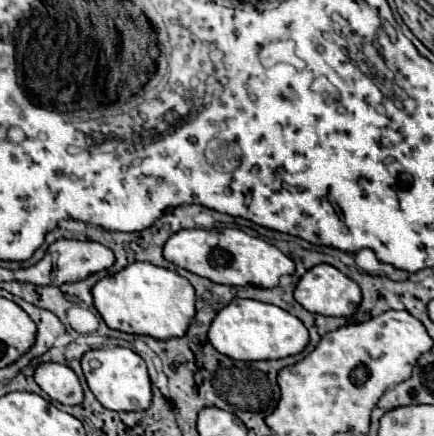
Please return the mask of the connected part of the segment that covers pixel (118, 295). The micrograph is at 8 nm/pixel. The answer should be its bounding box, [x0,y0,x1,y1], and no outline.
[92,261,194,339]

